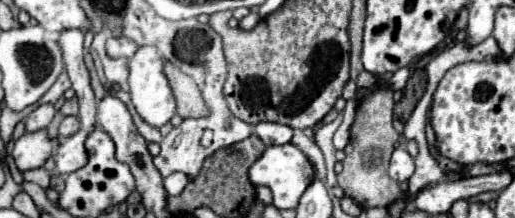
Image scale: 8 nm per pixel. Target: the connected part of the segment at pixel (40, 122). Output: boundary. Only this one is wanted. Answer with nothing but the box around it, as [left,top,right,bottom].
[27,104,55,132]

